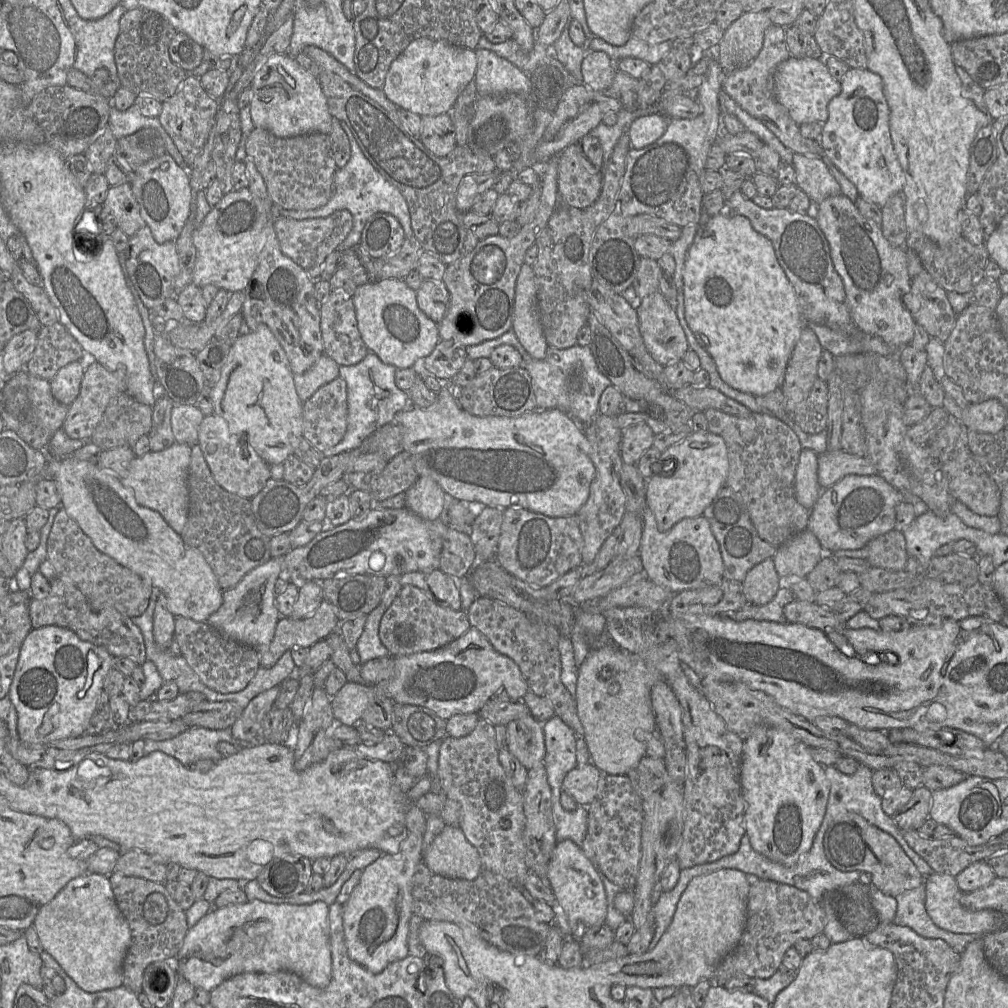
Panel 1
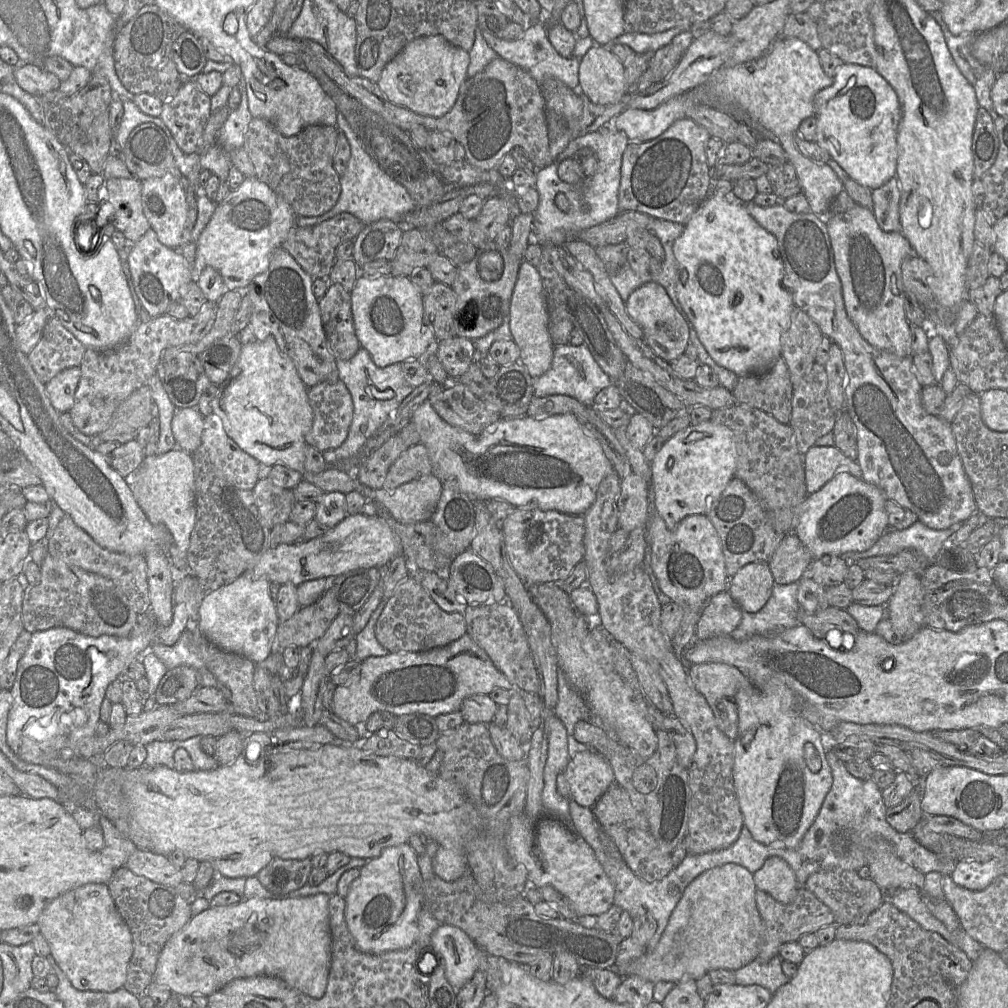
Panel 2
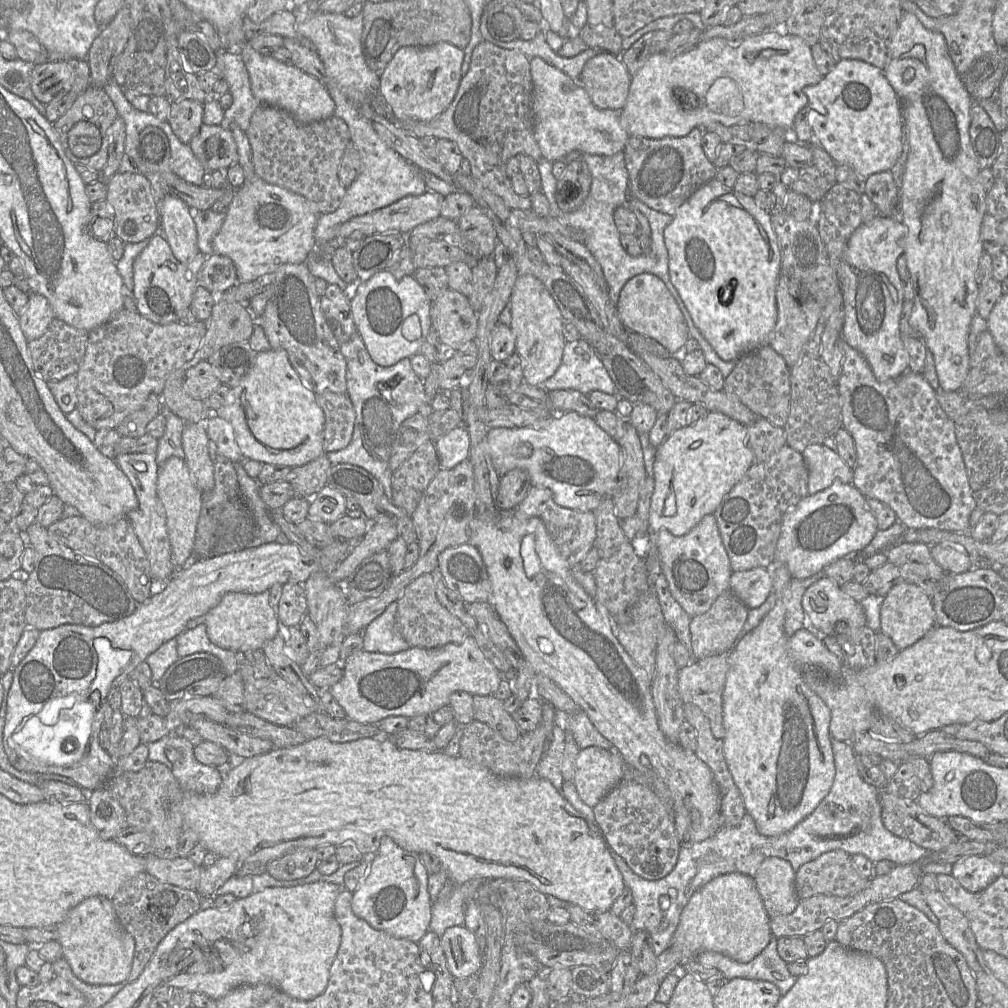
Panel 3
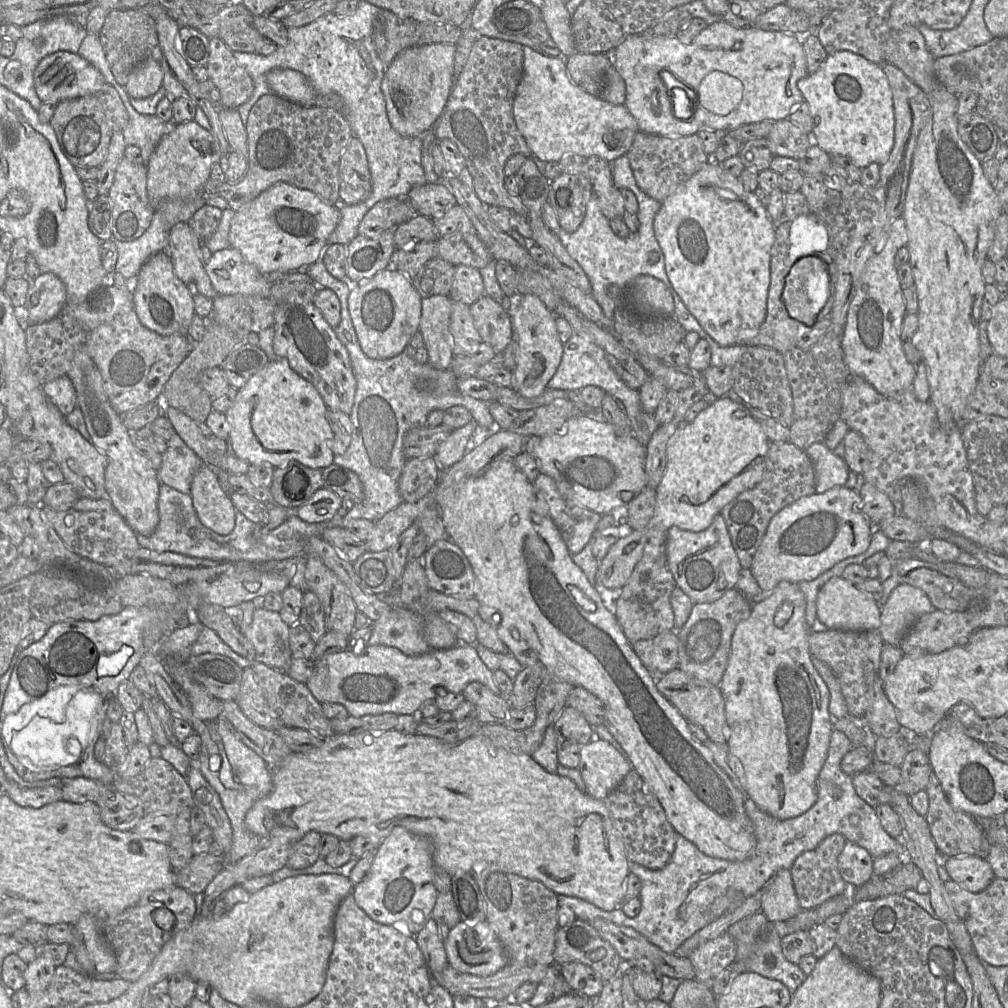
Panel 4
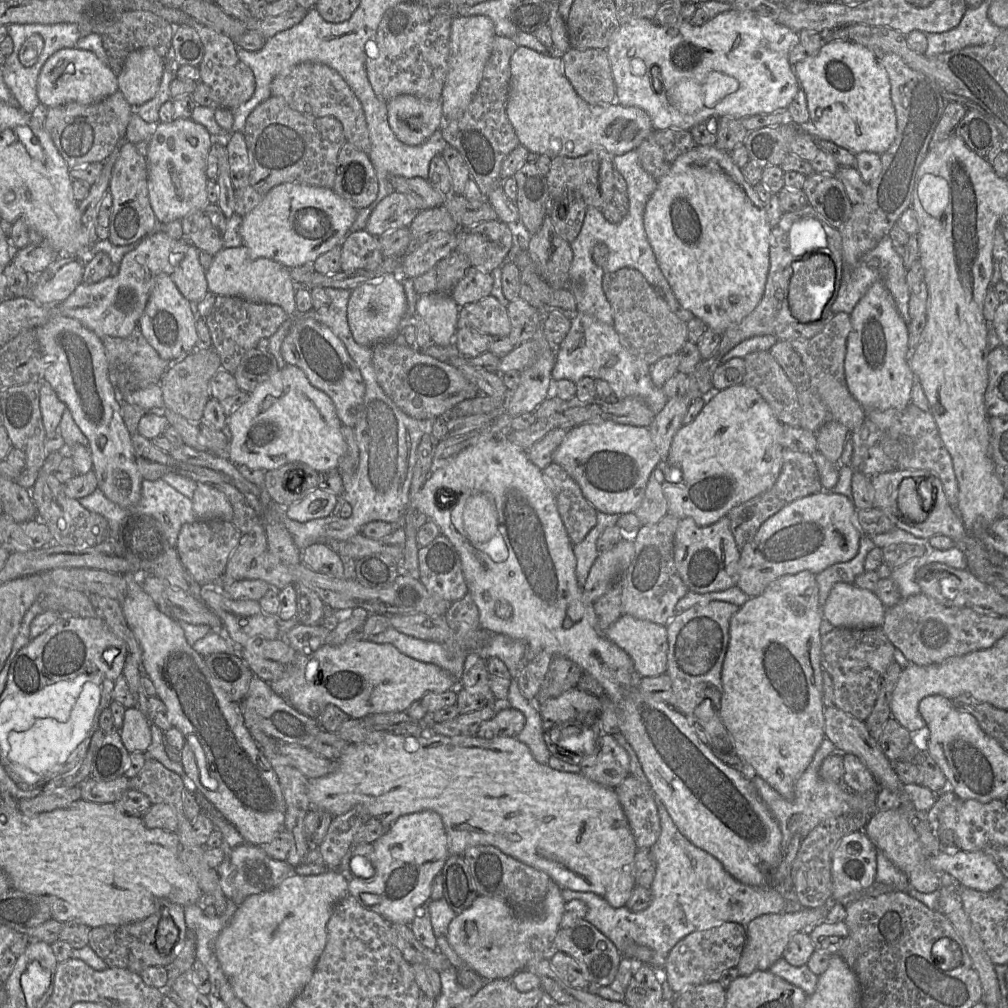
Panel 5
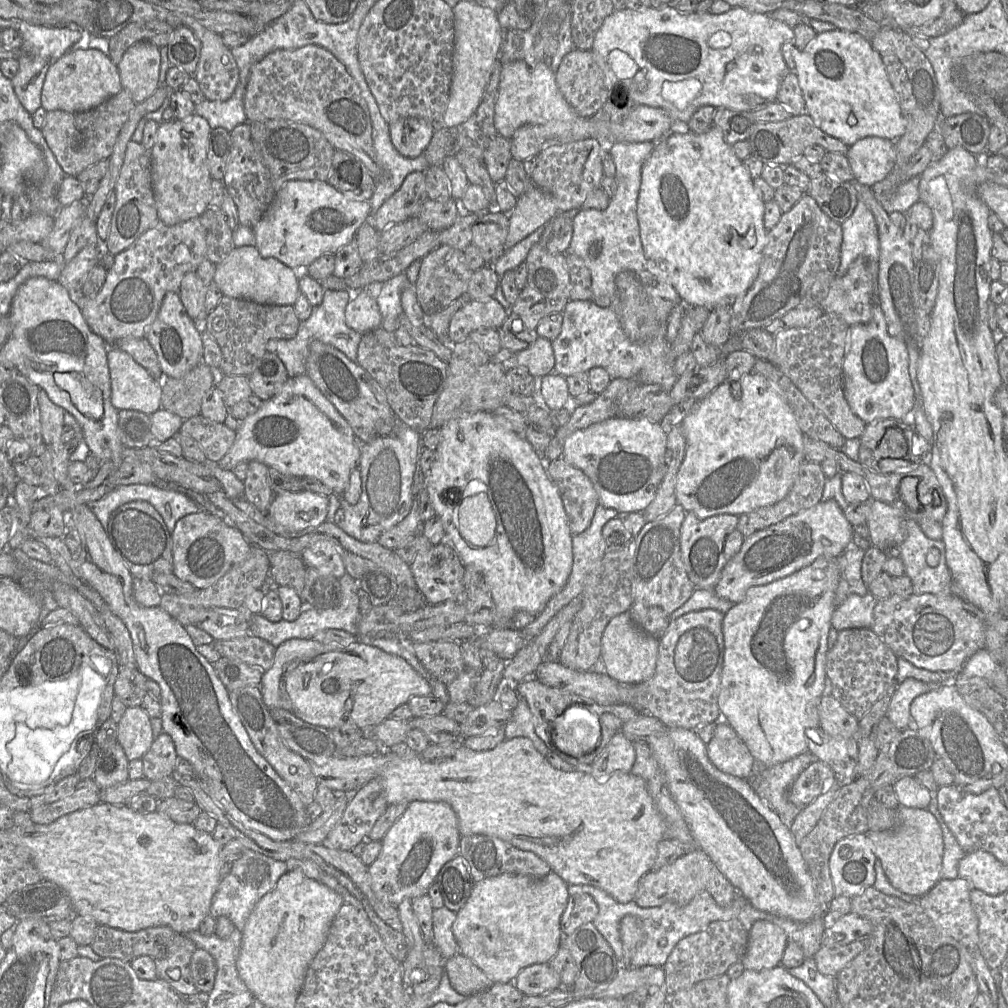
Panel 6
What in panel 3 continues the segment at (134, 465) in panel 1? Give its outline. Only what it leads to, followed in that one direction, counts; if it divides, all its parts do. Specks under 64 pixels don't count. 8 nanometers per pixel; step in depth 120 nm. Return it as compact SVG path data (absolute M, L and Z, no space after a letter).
M172 456L158 466L157 494L166 513L167 534L176 568L182 568L193 560L193 547L197 523L202 506L202 492L190 478L184 459Z

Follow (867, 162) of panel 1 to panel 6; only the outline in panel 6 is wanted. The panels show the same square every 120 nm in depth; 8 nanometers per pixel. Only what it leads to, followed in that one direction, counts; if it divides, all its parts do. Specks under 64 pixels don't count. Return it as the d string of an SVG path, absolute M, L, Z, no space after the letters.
M845 31L823 32L817 34L804 50L795 53L793 61L807 108L807 114L804 115L810 115L815 125L826 134L850 147L866 137L876 136L896 141L905 133L907 121L901 113L882 59L870 41Z

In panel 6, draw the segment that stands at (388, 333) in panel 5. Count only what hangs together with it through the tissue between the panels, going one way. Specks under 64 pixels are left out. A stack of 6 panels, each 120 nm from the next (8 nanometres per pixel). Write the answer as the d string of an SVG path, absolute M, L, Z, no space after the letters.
M364 290L353 292L352 300L346 306L345 318L349 328L363 334L381 327L382 324L376 298Z

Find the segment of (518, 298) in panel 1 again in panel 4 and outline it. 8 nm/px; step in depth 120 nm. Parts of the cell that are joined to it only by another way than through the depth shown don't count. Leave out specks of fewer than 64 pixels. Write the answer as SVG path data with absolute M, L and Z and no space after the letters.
M534 294L523 295L511 318L512 340L517 341L519 348L511 388L525 398L541 395L561 363L564 344L559 338L555 319L556 315Z

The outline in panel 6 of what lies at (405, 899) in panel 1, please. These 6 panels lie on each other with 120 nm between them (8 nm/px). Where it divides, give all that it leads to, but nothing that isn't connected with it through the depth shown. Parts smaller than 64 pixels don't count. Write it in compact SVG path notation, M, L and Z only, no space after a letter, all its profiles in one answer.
M415 800L388 830L377 859L368 866L371 887L381 900L397 908L404 898L427 894L443 865L459 855L461 834L458 817L443 801Z

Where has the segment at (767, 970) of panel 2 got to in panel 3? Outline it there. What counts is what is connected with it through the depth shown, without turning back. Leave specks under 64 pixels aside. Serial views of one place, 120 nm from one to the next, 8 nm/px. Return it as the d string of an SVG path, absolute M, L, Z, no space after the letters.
M773 935L761 953L747 963L737 962L713 951L701 952L697 960L704 966L720 971L727 981L733 978L745 978L771 982L779 989L781 995L785 995L797 979L790 975L788 964L779 956L777 938Z

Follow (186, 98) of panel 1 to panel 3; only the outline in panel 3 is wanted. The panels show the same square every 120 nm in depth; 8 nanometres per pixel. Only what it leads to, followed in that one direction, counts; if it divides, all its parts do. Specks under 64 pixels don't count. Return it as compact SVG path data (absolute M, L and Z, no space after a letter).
M183 99L171 102L167 122L179 140L189 145L203 125L204 104Z

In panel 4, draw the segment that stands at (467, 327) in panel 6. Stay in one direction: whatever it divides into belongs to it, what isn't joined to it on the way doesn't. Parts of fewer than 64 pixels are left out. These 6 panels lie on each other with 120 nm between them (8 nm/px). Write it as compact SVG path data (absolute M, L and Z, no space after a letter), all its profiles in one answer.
M483 295L470 305L474 324L482 341L489 344L497 354L502 354L512 341L512 322L502 303Z

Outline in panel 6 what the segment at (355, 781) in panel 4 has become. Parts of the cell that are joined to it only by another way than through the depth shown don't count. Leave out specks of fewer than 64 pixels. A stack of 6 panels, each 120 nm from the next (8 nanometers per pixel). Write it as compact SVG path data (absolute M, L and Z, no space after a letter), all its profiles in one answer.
M516 737L513 739L505 739L503 742L498 744L495 748L491 750L486 750L486 751L474 751L470 748L467 748L463 744L430 744L424 751L422 752L416 752L411 750L407 745L406 742L399 743L393 747L386 748L386 749L391 749L394 753L396 753L400 757L400 761L398 763L392 765L387 769L386 771L382 772L377 778L381 782L385 795L386 795L386 800L388 802L388 805L391 804L397 804L401 802L412 802L415 800L422 800L422 801L443 801L448 803L453 810L456 812L456 815L458 817L458 826L459 826L459 832L461 836L465 835L472 835L472 834L485 834L485 835L491 835L498 837L502 839L505 842L510 843L511 845L515 846L518 849L525 850L525 851L531 851L544 859L550 866L552 871L554 871L556 874L558 874L567 884L582 884L582 885L591 885L594 887L597 887L603 891L605 891L607 894L609 894L611 897L613 897L617 902L619 903L628 903L630 901L634 900L635 894L638 889L639 882L647 872L649 872L654 865L656 856L657 856L657 846L658 844L665 839L665 833L666 833L666 825L663 820L663 817L661 816L660 812L658 811L657 807L655 806L655 803L650 796L646 783L645 781L638 777L633 775L632 773L613 773L609 777L603 779L603 780L598 780L595 777L593 777L590 773L588 773L585 770L575 770L572 772L565 772L559 769L554 768L546 759L545 756L541 755L537 749L534 747L532 741L528 738L524 737Z

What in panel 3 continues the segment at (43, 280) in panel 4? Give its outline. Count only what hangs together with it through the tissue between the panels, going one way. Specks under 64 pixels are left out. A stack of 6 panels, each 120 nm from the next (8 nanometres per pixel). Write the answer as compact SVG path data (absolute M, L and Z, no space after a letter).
M31 292L27 307L19 316L20 327L27 341L41 337L54 318L55 313L47 298Z

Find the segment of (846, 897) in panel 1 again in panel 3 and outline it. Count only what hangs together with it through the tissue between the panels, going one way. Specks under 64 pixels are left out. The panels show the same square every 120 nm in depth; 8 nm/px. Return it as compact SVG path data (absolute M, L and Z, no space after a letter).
M840 849L823 853L795 872L795 889L799 899L818 894L853 896L868 883L869 879L859 875L851 856Z

